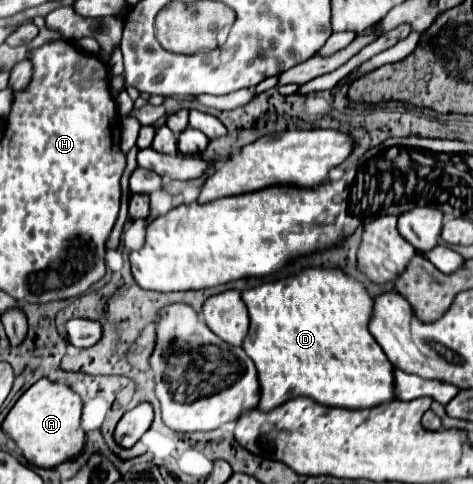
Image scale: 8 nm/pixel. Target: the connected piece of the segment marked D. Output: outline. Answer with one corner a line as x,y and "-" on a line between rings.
308,269
294,277
242,291
242,301
250,311
250,331
242,347
256,363
258,379
262,381
262,399
258,405
262,411
272,411
294,395
312,397
316,403
344,409
372,409
396,399
394,365
368,331
374,301
362,283
342,271

